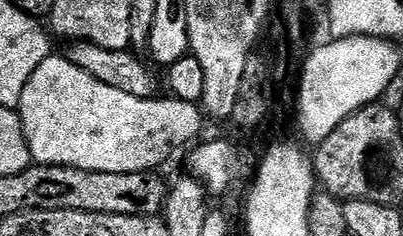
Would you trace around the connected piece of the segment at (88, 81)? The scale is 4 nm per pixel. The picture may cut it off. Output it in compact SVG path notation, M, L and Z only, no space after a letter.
M50 54L35 70L35 74L31 74L27 86L23 86L23 94L19 105L21 133L25 136L25 142L29 146L29 153L33 155L34 161L38 164L58 164L59 166L71 166L79 170L95 170L96 172L147 172L157 170L160 169L160 164L176 148L181 148L184 144L189 143L189 145L192 145L198 139L196 136L201 132L201 120L203 121L203 112L198 105L172 98L161 99L144 100L143 98L135 98L132 94L123 94L123 90L115 90L112 86L106 86L104 82L99 82L99 78L91 78L91 74L87 74L87 70L79 70L79 66L75 66L64 55Z

